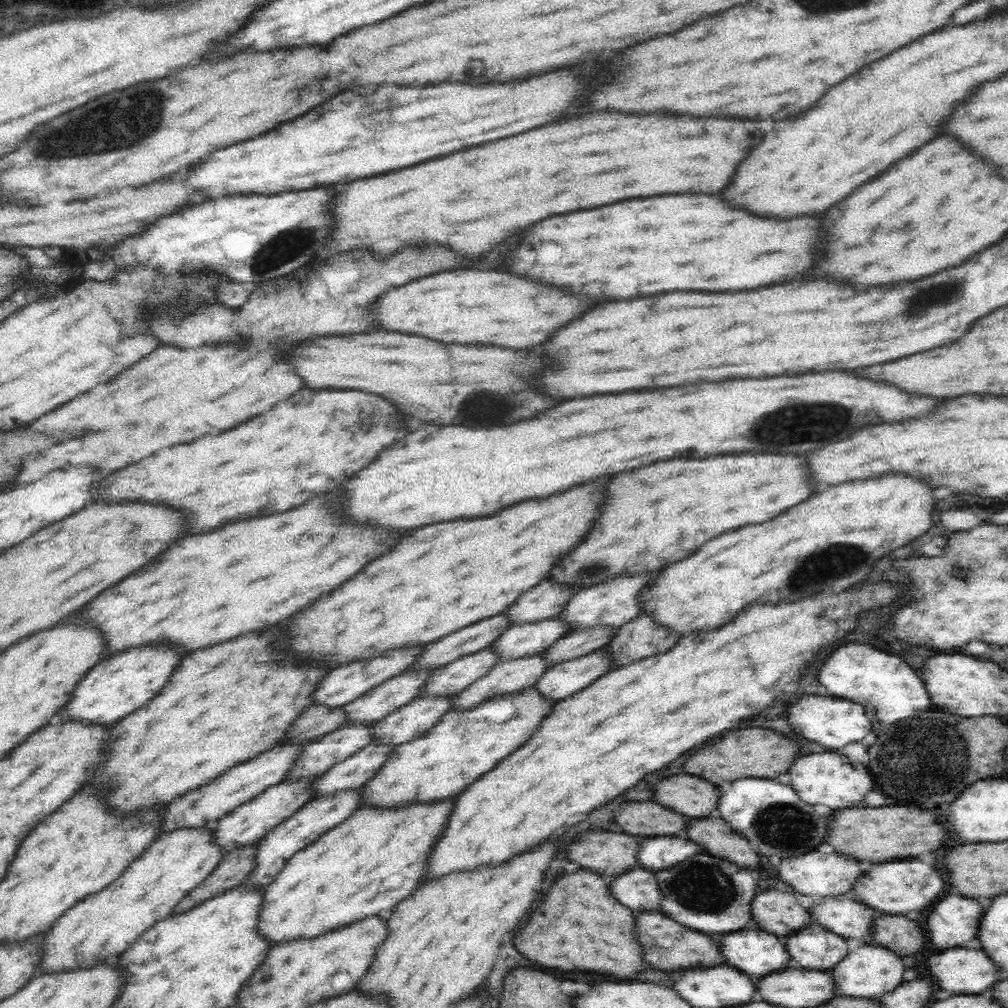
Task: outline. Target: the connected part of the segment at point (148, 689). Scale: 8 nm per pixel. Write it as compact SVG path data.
M156 646L136 648L104 660L86 672L84 680L78 684L78 688L74 688L74 696L70 696L66 708L62 708L58 720L74 720L86 725L115 725L130 712L146 706L158 694L158 690L170 678L178 660L180 658L174 652Z

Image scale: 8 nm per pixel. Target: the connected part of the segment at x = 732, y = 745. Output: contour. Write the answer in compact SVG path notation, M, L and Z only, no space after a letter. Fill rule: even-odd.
M766 728L734 730L722 736L718 742L700 746L682 764L682 770L712 785L718 784L718 788L720 786L726 788L726 784L729 788L732 780L738 778L774 778L780 772L788 772L788 766L794 762L796 752L798 752L796 744L792 740L778 736L774 730L766 730Z

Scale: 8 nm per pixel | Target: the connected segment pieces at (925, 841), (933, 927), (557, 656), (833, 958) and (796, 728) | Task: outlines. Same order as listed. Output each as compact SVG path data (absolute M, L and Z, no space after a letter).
M880 806L880 808L846 808L830 816L830 832L824 844L830 844L835 854L850 856L854 860L886 862L916 856L920 852L938 848L944 840L940 820L928 812L908 806Z
M946 894L922 916L921 927L930 948L949 949L972 946L984 906L958 894Z
M588 628L574 634L557 638L547 649L541 650L539 656L550 667L562 662L586 656L595 652L610 640L616 628Z
M816 921L783 940L792 965L804 969L829 972L847 953L844 937L822 928Z
M812 694L802 696L786 706L786 722L792 728L792 732L828 750L840 750L846 744L856 742L870 732L870 720L864 716L864 708L860 704Z

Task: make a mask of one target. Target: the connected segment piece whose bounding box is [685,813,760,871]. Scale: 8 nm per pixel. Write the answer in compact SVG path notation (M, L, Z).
M714 814L702 818L690 819L687 818L685 836L687 839L694 841L702 851L706 851L712 856L727 860L728 862L737 864L739 867L753 870L758 866L759 853L753 851L749 847L745 837L734 833L724 822L724 819Z

